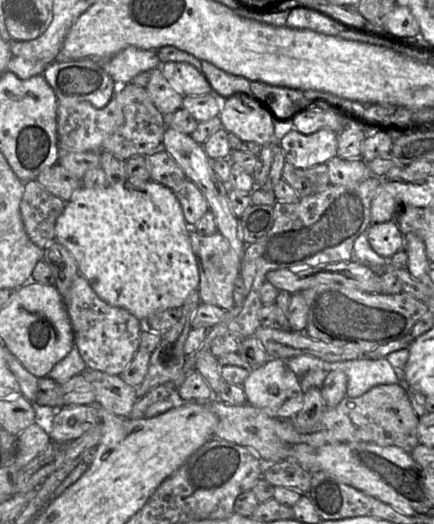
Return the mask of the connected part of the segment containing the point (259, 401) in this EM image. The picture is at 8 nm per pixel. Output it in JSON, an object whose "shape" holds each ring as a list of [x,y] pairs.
{"shape":[[[271,358],[263,365],[254,367],[241,386],[247,403],[268,412],[277,419],[292,419],[303,406],[304,392],[300,386],[300,379],[285,360]]]}

